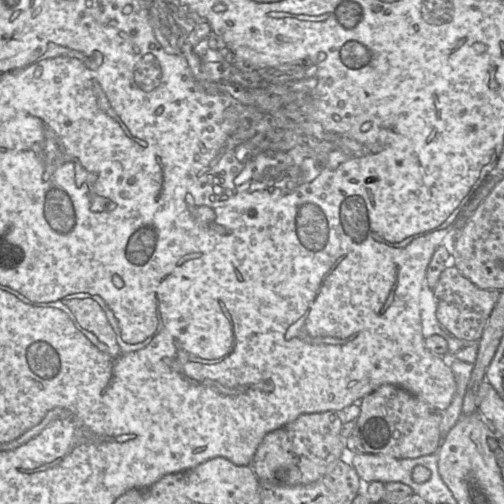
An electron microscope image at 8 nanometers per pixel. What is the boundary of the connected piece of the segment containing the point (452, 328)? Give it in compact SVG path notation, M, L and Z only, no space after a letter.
M452 264L442 271L434 288L437 304L436 317L444 330L456 338L467 342L478 342L494 309L501 290L485 290L474 285Z

